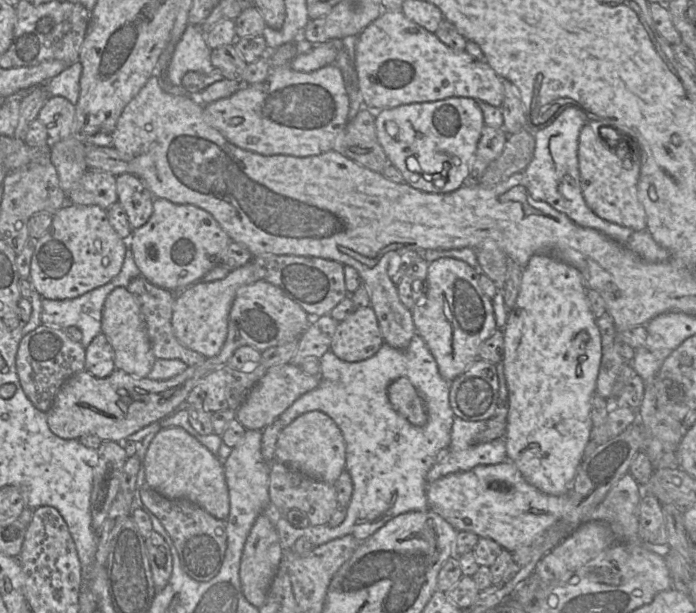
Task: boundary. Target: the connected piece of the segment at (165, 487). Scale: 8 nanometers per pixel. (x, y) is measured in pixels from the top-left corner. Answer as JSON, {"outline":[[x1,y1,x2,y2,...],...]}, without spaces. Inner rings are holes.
{"outline":[[172,426,158,431,148,446,144,467,146,483,165,498,186,499,219,520,227,518,229,493,223,460,182,427]]}

